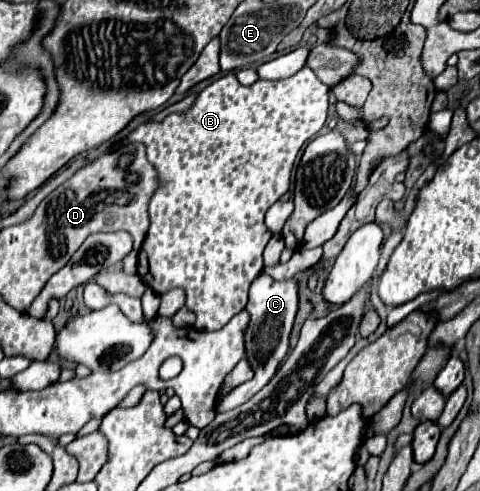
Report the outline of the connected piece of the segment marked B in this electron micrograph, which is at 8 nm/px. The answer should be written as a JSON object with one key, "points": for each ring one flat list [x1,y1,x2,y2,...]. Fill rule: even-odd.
{"points":[[303,67,301,71,297,71,289,79,257,81,251,87,243,87,233,73,227,73,227,75,219,77,217,81,213,81,209,87,205,87,197,95,193,107,189,107,187,111,171,113,171,115,167,115,159,123,142,124,125,138,124,141,126,143,142,142,145,144,147,158,150,163,157,167,159,177,161,177,161,187,157,189,157,193,153,195,153,199,149,203,149,221,151,221,151,225,149,225,149,235,147,235,147,239,141,245,141,251,139,251,137,273,145,281,145,285,151,287,155,293,165,293,169,289,183,287,185,293,187,293,187,307,197,315,195,329,199,329,199,331,217,331,225,323,229,323,233,315,237,315,239,311,245,309,249,285,263,269,263,257,261,255,263,255,263,249,265,249,267,241,271,239,271,231,265,227,265,221,263,221,265,219,265,211,289,189,291,169,293,169,295,157,297,157,299,149,303,147,303,143,307,139,311,139,315,133,319,133,319,129,325,125,325,119,327,119,327,97,329,97,329,87,323,85,309,67]]}

